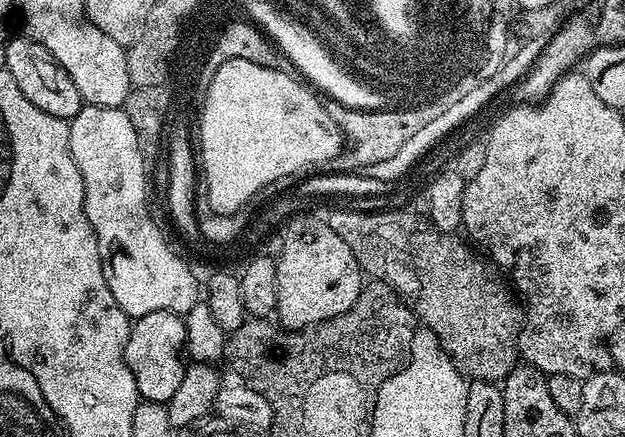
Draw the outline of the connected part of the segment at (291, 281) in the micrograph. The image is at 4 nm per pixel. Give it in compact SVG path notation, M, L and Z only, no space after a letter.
M303 219L303 223L293 224L288 238L279 247L278 302L274 313L279 327L285 330L311 328L354 305L362 285L361 266L350 246L341 243L337 235L312 220Z

